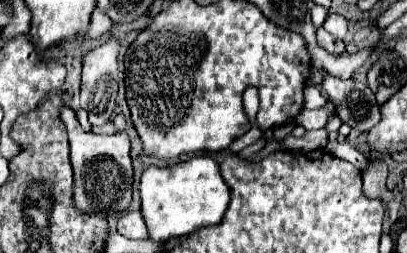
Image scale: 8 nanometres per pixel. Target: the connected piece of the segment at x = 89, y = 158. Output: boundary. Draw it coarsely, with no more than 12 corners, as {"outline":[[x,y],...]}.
{"outline":[[69,131],[73,207],[117,219],[131,203],[129,135]]}

